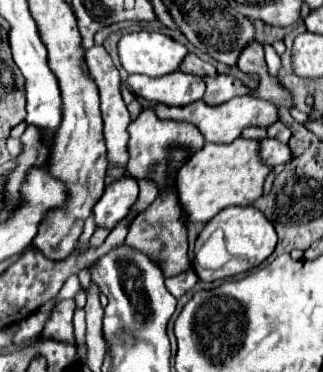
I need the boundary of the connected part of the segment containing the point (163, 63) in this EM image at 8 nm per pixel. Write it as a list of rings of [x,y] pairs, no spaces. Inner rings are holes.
[[[130,33],[118,43],[120,63],[128,73],[162,77],[176,71],[186,57],[186,45],[164,33]]]

